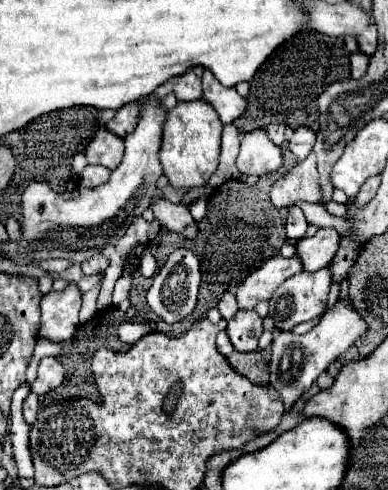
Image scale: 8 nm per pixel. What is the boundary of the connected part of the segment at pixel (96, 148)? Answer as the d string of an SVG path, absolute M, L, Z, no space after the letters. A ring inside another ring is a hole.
M99 129L87 147L87 161L103 165L113 171L121 163L121 159L123 159L123 139L109 133L107 129Z

